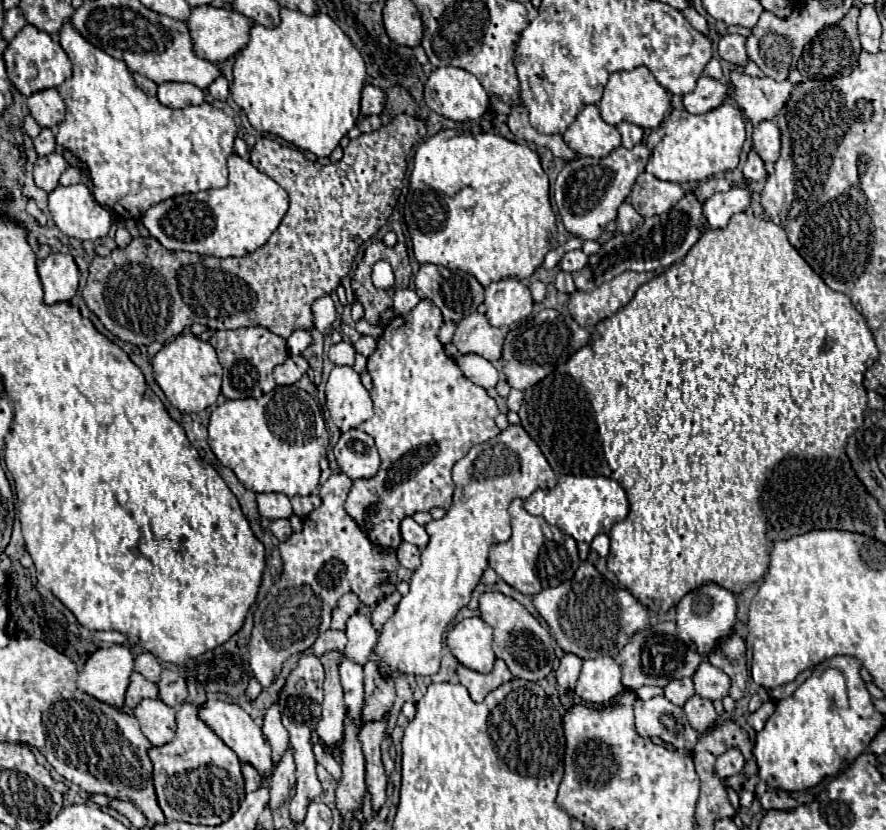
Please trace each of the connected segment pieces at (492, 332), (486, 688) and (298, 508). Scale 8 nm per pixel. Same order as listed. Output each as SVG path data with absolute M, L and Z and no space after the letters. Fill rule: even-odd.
M472 312L456 324L452 344L458 348L460 354L476 352L478 356L484 356L488 362L496 362L502 354L504 334L500 332L500 328L490 326L484 314Z
M496 660L496 662L494 662L494 670L488 672L488 674L480 674L480 672L470 670L470 668L466 668L466 666L460 664L460 666L456 668L456 676L458 676L460 684L466 686L468 694L470 694L470 698L472 698L474 702L482 702L488 692L492 692L492 690L498 688L500 684L512 680L512 674L510 674L510 670L506 668L504 660Z
M314 494L310 496L294 496L290 502L292 502L292 508L294 508L294 514L300 516L300 518L308 516L312 510L318 508L322 503L321 498Z

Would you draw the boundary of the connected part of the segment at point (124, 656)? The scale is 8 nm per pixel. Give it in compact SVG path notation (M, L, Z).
M110 646L110 648L100 648L96 650L88 662L84 664L84 668L80 670L78 676L78 688L90 696L94 696L96 700L104 702L104 704L112 704L112 708L124 708L124 694L128 690L130 684L130 674L134 672L134 656L128 648L124 646Z

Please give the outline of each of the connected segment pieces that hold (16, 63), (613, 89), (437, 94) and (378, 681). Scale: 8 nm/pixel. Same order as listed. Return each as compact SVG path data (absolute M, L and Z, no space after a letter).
M26 24L16 34L16 38L8 44L8 48L4 52L4 62L6 62L6 72L8 72L10 82L26 98L36 92L48 90L48 88L58 88L64 80L68 80L72 76L72 64L70 64L66 52L62 50L62 46L58 42L54 42L46 32L38 30L32 24Z
M638 66L630 72L614 72L604 88L602 100L598 104L598 110L602 114L602 120L618 126L620 122L630 122L640 128L658 128L664 120L664 114L670 108L670 94L656 82L652 72L646 66Z
M454 66L436 68L430 74L430 78L424 86L424 100L434 112L438 112L438 114L442 114L450 120L456 120L456 122L466 122L466 120L480 118L488 110L488 104L490 104L488 102L488 92L482 88L478 78L470 72L466 72L462 68L454 68Z
M372 654L364 664L364 708L362 708L362 724L368 720L380 720L380 716L388 714L394 702L394 682L392 678L382 678L378 670L378 658Z

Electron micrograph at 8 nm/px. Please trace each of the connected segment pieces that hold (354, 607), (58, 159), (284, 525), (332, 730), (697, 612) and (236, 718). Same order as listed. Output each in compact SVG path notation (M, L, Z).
M344 594L338 600L338 606L332 612L332 630L344 630L346 628L346 620L356 614L360 608L360 600L356 594Z
M52 152L48 156L42 156L34 164L34 182L38 188L44 192L52 192L58 186L60 174L68 168L68 162L64 160L62 154Z
M274 520L272 526L270 526L270 530L272 530L272 534L278 540L286 540L292 534L292 528L290 528L290 522L288 520Z
M326 652L322 658L322 666L326 672L324 680L324 702L322 702L322 716L316 726L316 732L320 736L320 742L324 748L334 750L342 742L344 732L344 716L346 716L346 704L344 704L344 692L338 676L338 664L342 660L340 652Z
M710 582L710 584L702 584L694 590L690 590L676 606L678 610L678 618L676 618L676 624L678 624L678 634L680 638L694 650L698 650L702 656L708 654L716 642L724 636L728 636L734 628L734 622L736 622L736 598L730 590Z
M204 702L200 706L200 718L224 740L226 746L230 746L236 756L240 758L240 762L248 762L252 764L262 778L270 778L272 770L274 770L274 762L270 756L270 748L268 748L268 740L262 734L262 728L254 724L254 720L236 704L228 704L228 702Z

